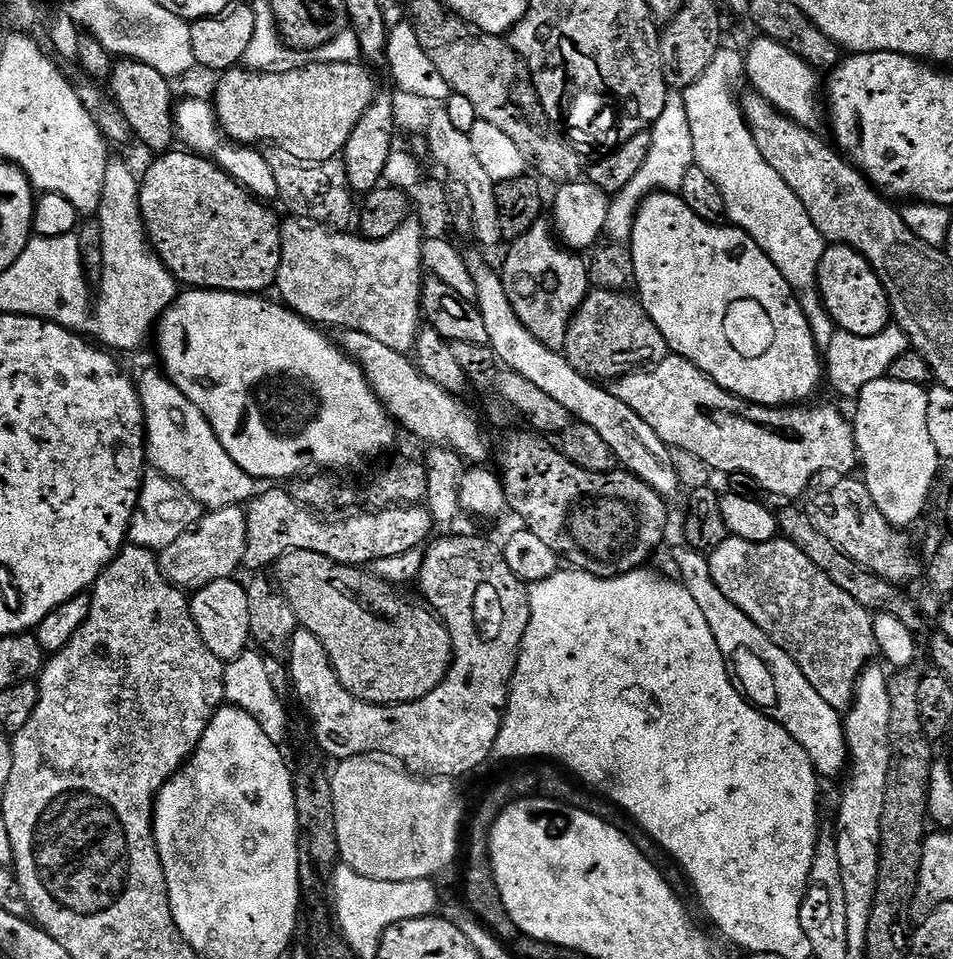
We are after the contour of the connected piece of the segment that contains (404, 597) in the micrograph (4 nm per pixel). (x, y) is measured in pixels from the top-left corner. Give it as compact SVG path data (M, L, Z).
M289 548L286 554L282 554L282 558L276 560L274 571L276 571L274 583L286 598L286 602L290 602L291 608L294 609L297 625L310 634L314 634L314 638L318 638L318 642L322 642L322 650L326 650L332 668L338 674L338 682L342 682L344 689L354 699L363 700L365 704L382 704L385 706L409 704L415 700L426 698L426 694L433 692L446 678L448 668L452 665L450 634L443 622L440 621L440 617L419 595L416 595L417 597L411 596L408 590L394 584L387 584L385 580L372 575L371 571L365 570L363 567L339 564L330 558L326 558L326 554L314 554L314 550L294 550Z

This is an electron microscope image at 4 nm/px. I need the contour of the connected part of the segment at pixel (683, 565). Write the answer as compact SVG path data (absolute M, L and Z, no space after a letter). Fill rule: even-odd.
M687 546L681 548L681 552L676 556L677 574L675 573L675 575L678 577L679 583L683 584L686 590L690 590L690 598L694 598L694 602L698 602L702 614L706 614L706 623L710 625L710 630L714 634L714 642L726 662L728 677L736 685L740 695L745 697L748 703L759 710L763 716L778 722L784 727L786 734L790 734L790 738L794 738L794 742L798 742L798 746L802 746L802 750L806 750L806 754L812 759L812 765L816 767L817 776L827 778L827 776L838 775L840 771L843 773L849 759L848 743L844 737L844 725L841 717L824 699L818 698L818 690L814 690L814 686L810 686L810 682L806 682L806 674L802 674L802 670L798 670L794 658L790 658L790 654L786 654L786 650L779 648L761 628L754 622L750 622L750 618L746 618L746 614L742 614L738 610L738 606L734 606L734 602L730 602L726 598L726 594L722 594L722 590L718 590L710 570L709 557L705 553L696 552Z

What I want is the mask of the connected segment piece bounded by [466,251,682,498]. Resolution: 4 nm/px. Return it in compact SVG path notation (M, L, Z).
M476 252L467 253L466 259L468 269L476 280L478 307L486 321L487 345L496 355L497 361L507 371L522 374L522 378L534 382L534 386L540 387L549 398L566 406L568 413L579 423L594 426L606 446L614 450L621 469L633 472L635 476L642 478L642 482L646 482L646 486L658 490L658 494L665 498L672 498L676 491L680 492L682 487L671 462L671 448L662 442L662 438L658 438L654 430L650 430L650 426L646 426L642 418L638 418L638 414L634 414L634 410L630 410L630 406L626 406L626 402L622 402L622 398L616 396L615 391L608 389L607 392L604 389L607 387L578 374L578 370L570 366L563 354L538 342L538 338L534 338L534 334L530 334L526 326L522 326L518 314L514 314L514 306L510 306L510 298L506 298L499 271L495 267L492 269L479 256L481 253Z

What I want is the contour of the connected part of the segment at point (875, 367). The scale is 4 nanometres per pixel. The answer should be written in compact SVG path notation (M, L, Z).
M890 324L881 334L862 336L849 332L835 331L834 336L824 346L824 370L835 392L855 399L861 390L876 380L883 379L894 364L895 359L910 350L908 336L895 324Z

